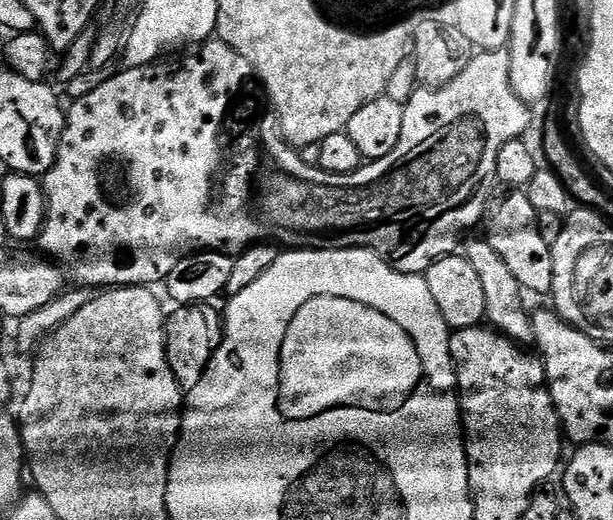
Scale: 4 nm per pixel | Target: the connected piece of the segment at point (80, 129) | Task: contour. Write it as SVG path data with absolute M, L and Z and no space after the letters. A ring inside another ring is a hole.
M213 37L208 42L202 43L192 53L186 57L182 63L165 63L166 61L156 61L147 64L141 68L125 67L121 72L113 73L109 80L105 81L99 89L92 90L87 94L87 97L82 99L74 99L68 104L67 114L65 116L65 128L61 134L59 141L59 149L57 150L57 160L55 165L43 176L43 186L45 189L45 224L39 236L39 244L41 243L40 250L44 252L50 260L56 261L67 272L68 278L73 279L81 287L97 287L93 289L112 289L115 287L140 287L142 285L154 285L153 283L164 284L168 280L171 269L175 269L175 265L179 265L179 261L183 257L193 254L194 251L223 251L226 253L240 253L246 247L252 247L255 243L262 241L272 241L274 244L282 245L281 243L289 243L290 248L293 249L336 249L339 247L363 247L367 251L374 251L379 258L387 261L387 265L391 265L399 273L407 273L408 275L424 275L426 269L435 261L439 261L445 255L454 254L462 246L463 238L461 234L464 231L469 231L477 222L484 220L487 215L487 208L491 203L491 196L494 194L493 187L497 183L497 162L499 161L499 149L503 145L507 145L507 141L512 139L522 138L526 133L525 130L529 127L529 111L530 108L520 99L515 92L513 86L509 84L511 81L511 61L509 60L508 50L502 49L500 51L483 51L474 54L473 59L465 69L449 84L442 87L431 88L429 86L422 86L413 92L410 99L404 103L405 112L403 113L403 133L399 136L399 145L395 145L395 149L391 153L387 153L387 157L379 157L372 161L366 162L358 171L350 175L332 175L326 171L321 170L320 167L309 163L305 159L301 159L302 152L298 148L292 147L285 138L281 136L281 129L277 125L277 112L273 110L272 106L267 102L266 96L263 94L262 88L256 82L249 83L249 79L254 78L253 66L242 57L235 49L231 49L231 45L227 45L219 37ZM237 119L238 135L232 135L231 132L225 131L225 123L233 123Z

